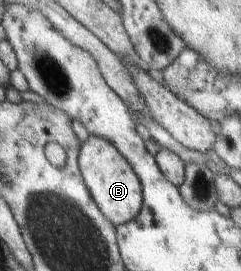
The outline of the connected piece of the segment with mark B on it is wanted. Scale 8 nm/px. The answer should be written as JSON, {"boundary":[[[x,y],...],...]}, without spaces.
{"boundary":[[[90,133],[81,145],[80,169],[89,191],[92,192],[93,200],[116,227],[136,219],[141,214],[144,207],[143,183],[129,159],[117,149],[111,139]]]}

